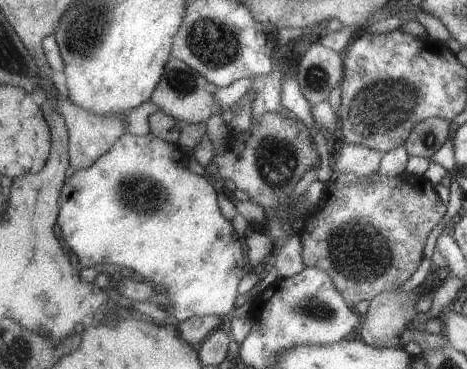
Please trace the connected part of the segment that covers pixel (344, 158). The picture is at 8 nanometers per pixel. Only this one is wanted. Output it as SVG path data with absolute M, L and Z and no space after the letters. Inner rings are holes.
M342 142L334 152L336 166L334 170L338 172L355 174L358 177L369 177L378 172L382 157L382 151L375 151L362 145Z

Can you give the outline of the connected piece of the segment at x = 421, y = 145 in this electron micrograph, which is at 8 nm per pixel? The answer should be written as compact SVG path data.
M430 117L414 128L404 147L410 157L430 159L444 146L448 136L450 136L450 122L438 117Z

